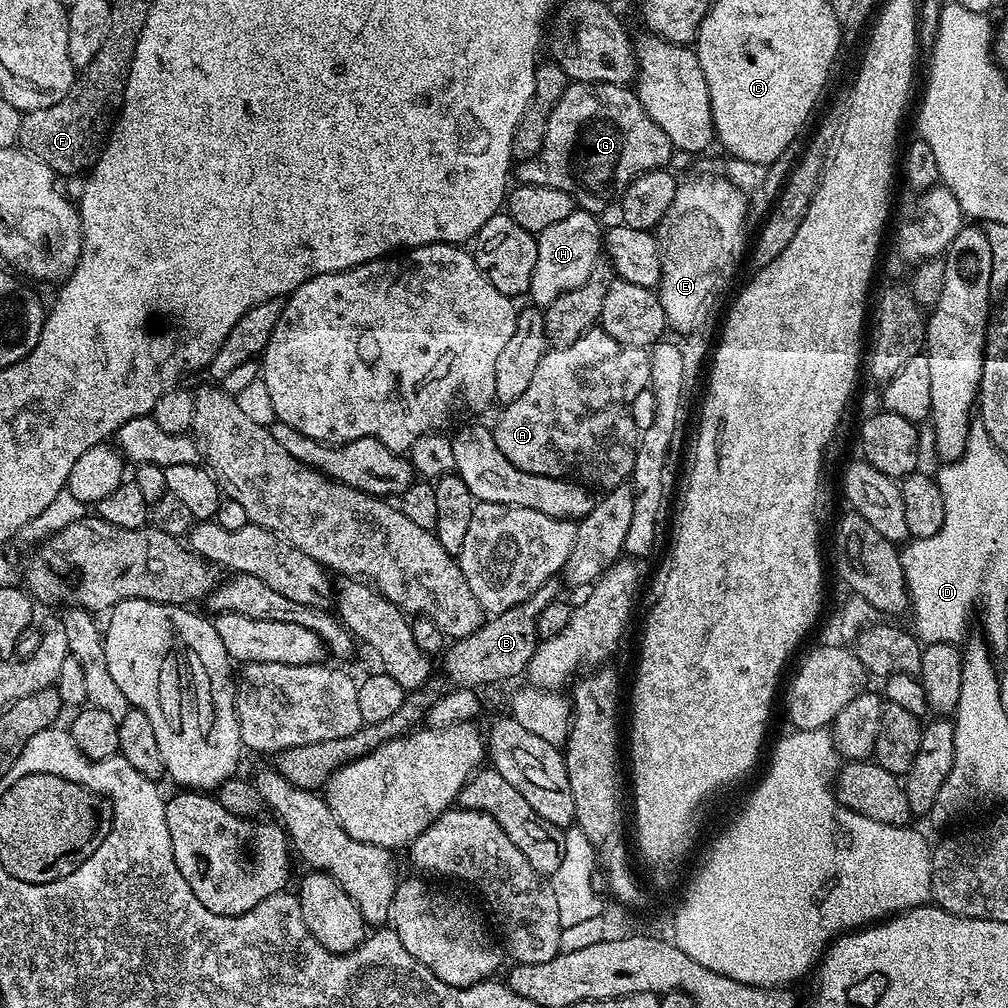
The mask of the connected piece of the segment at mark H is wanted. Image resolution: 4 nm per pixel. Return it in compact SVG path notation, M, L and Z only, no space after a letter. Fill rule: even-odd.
M573 210L562 222L554 222L554 226L546 226L546 230L538 233L534 272L527 290L533 305L546 306L590 278L598 264L596 255L599 257L602 252L602 228L596 225L596 220L591 212Z

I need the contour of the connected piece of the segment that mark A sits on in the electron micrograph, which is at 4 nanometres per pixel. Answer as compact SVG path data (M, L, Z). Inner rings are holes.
M593 326L579 336L574 342L552 346L545 351L543 358L538 362L538 370L534 370L534 378L530 378L530 386L526 386L526 391L518 394L514 402L510 402L503 409L504 413L500 416L500 421L494 424L494 435L498 450L516 468L526 470L530 474L542 474L543 476L558 476L561 478L572 478L576 476L592 476L594 483L600 490L617 488L618 485L625 483L632 475L632 466L636 457L636 446L638 443L638 427L636 428L636 416L632 413L632 407L636 404L636 399L640 395L645 395L646 389L650 384L650 356L645 349L626 346L614 338L610 338L603 328Z

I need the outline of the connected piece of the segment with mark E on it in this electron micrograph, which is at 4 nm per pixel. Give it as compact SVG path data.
M692 176L689 180L680 180L674 190L673 201L670 202L669 208L660 217L660 220L656 222L654 227L654 235L656 237L656 246L658 248L658 254L660 255L660 279L658 281L658 297L660 299L660 305L664 311L664 319L667 327L672 328L677 334L685 334L687 332L694 332L698 329L703 329L708 320L708 311L712 308L712 303L716 300L716 295L723 290L728 284L728 279L736 272L736 252L732 248L736 248L740 244L740 239L744 236L744 226L746 227L746 221L748 219L748 197L744 192L740 193L740 188L736 184L731 184L724 176Z

